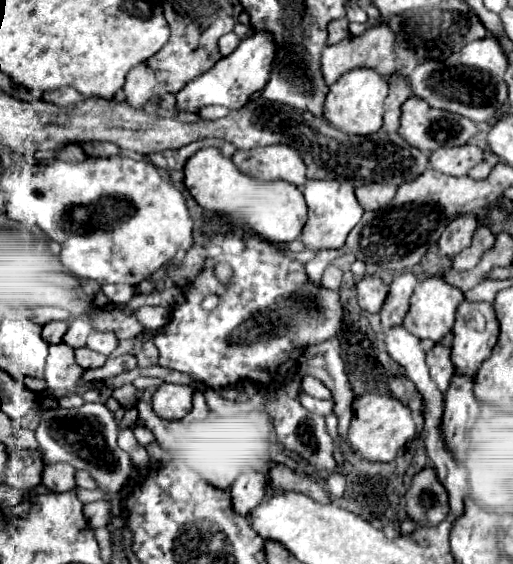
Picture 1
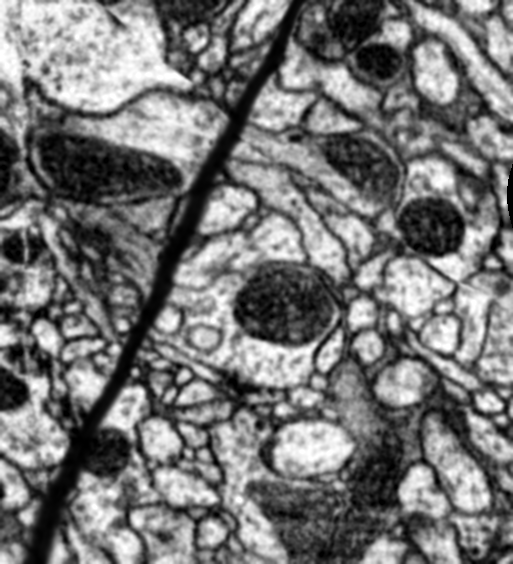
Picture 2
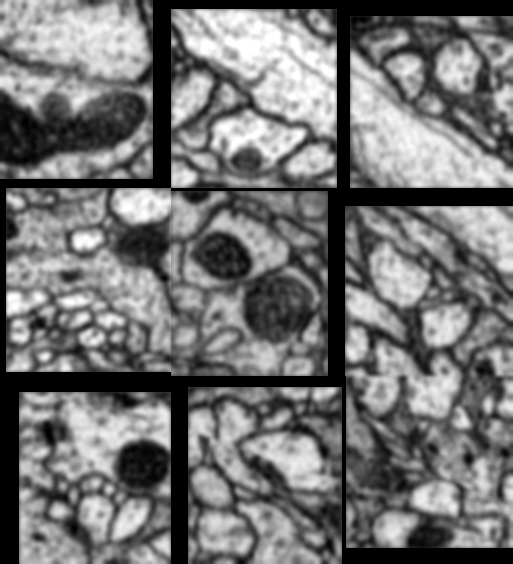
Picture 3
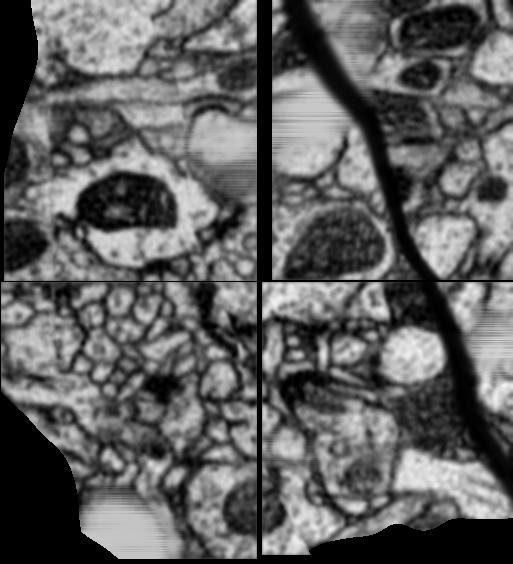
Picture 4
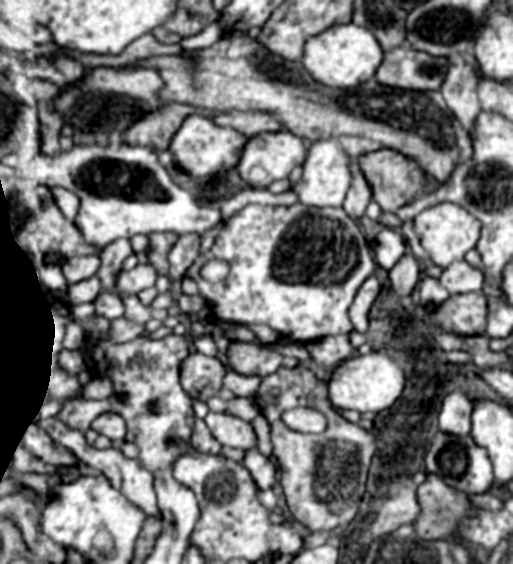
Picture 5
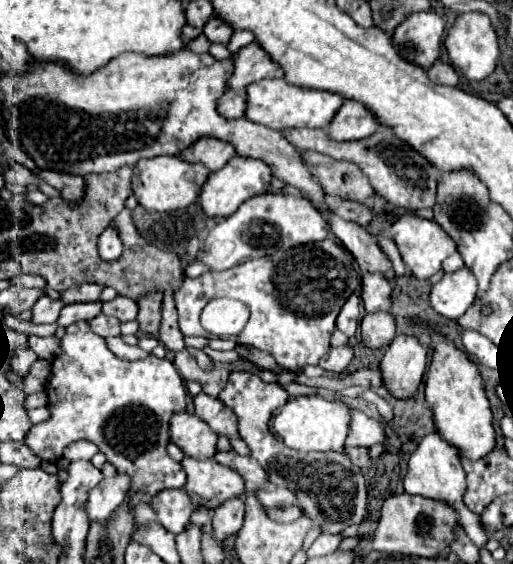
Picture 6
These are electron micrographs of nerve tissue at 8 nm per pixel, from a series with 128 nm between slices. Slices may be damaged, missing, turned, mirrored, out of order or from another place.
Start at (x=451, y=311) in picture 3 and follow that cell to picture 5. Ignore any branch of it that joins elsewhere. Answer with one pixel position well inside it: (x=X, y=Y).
(x=460, y=278)

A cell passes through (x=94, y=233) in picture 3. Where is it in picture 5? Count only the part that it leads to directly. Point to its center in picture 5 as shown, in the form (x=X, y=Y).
(x=113, y=255)

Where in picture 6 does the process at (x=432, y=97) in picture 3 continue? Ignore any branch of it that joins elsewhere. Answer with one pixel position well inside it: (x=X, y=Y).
(x=441, y=73)

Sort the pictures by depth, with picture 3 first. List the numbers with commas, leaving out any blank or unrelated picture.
3, 6, 2, 5, 4, 1

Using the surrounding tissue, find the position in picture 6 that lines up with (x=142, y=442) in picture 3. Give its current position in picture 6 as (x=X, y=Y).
(x=130, y=404)

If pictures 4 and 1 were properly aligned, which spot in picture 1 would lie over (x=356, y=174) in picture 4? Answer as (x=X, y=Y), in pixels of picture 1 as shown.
(x=316, y=240)

